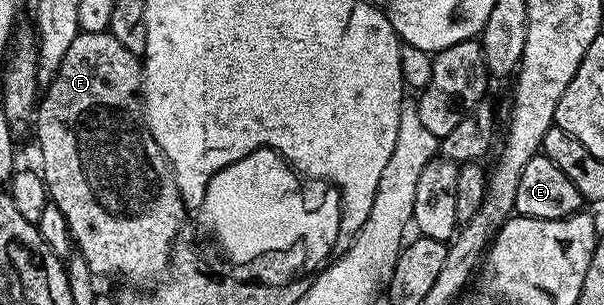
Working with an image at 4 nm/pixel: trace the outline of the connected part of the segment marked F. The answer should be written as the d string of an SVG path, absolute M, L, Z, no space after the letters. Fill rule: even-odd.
M81 31L78 37L74 37L70 49L66 49L66 57L62 57L62 65L58 65L58 73L46 84L34 118L34 134L36 133L36 143L40 146L38 170L44 176L50 202L58 205L58 209L62 211L62 217L66 219L75 250L86 261L93 276L109 275L112 279L124 278L128 282L125 284L128 285L151 284L169 270L172 245L181 234L180 226L183 225L184 214L186 214L184 202L178 193L176 179L172 176L171 167L168 166L168 158L164 156L158 141L154 141L148 128L148 122L144 116L143 85L144 69L141 60L134 53L130 53L130 49L124 48L118 41L118 37L114 37L108 31Z

